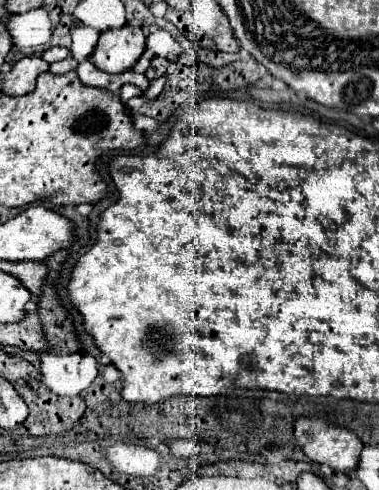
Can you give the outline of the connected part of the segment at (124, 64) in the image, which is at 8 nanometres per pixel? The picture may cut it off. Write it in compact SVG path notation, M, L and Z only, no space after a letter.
M119 27L101 33L89 61L105 73L123 73L133 69L145 51L145 35L141 27Z

